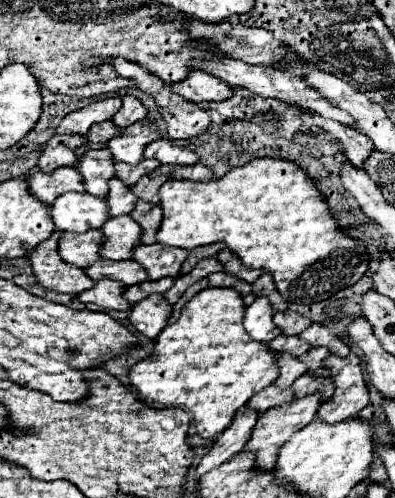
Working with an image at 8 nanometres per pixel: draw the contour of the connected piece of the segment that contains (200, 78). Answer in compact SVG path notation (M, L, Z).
M191 71L183 83L169 83L171 91L181 95L187 101L201 103L201 101L223 101L231 95L231 87L221 79L205 73L205 71Z

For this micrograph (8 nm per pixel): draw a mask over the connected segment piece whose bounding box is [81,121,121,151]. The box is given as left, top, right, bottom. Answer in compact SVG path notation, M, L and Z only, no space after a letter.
M103 121L103 123L95 123L91 129L89 129L89 133L85 135L87 137L87 143L81 147L81 149L101 149L101 147L105 147L105 143L111 139L111 137L115 137L117 133L119 133L121 129L119 127L115 127L111 121Z

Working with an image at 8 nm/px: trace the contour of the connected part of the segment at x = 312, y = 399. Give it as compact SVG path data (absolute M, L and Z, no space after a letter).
M307 395L303 399L293 399L291 403L279 405L271 411L265 411L263 415L259 415L257 425L249 437L249 441L243 445L243 451L251 451L255 453L255 471L271 471L275 467L275 457L279 447L299 429L303 429L305 425L309 425L317 413L321 405L321 397L319 395Z

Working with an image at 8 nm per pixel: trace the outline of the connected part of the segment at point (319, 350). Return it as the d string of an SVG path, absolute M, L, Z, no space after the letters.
M313 347L313 349L309 349L307 353L303 353L303 355L299 357L299 361L309 367L309 371L307 371L309 375L313 375L313 377L317 377L317 375L319 375L319 377L325 377L327 371L321 367L321 365L323 365L321 361L323 361L327 355L329 355L329 351L327 351L325 347Z

